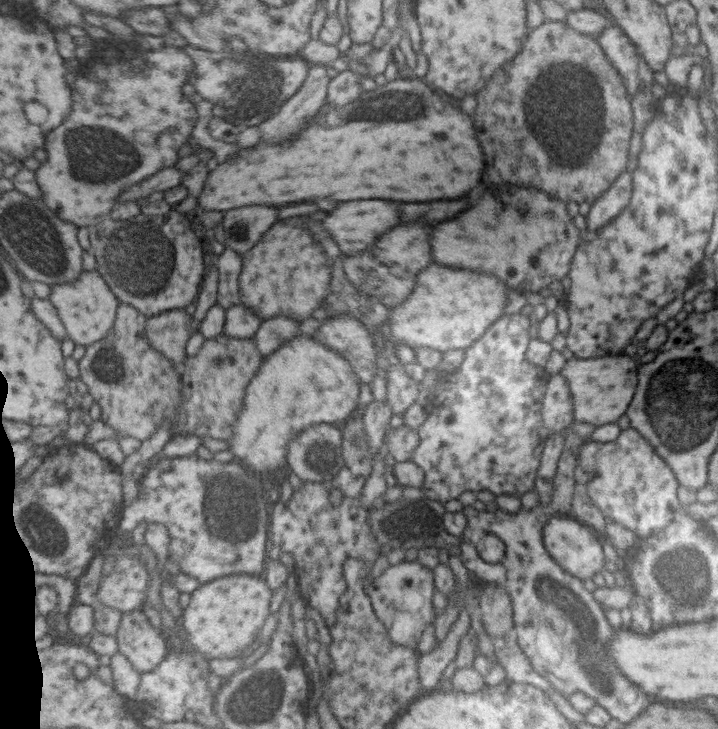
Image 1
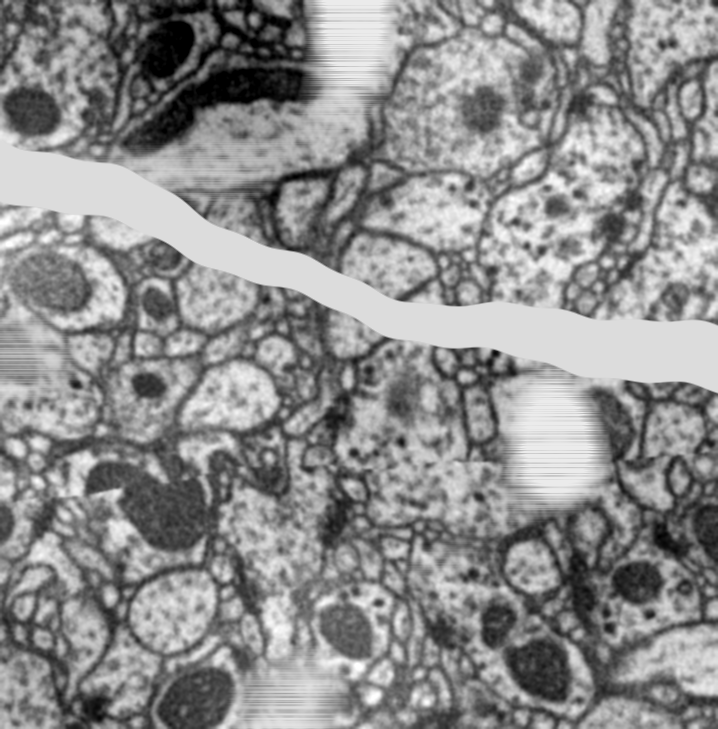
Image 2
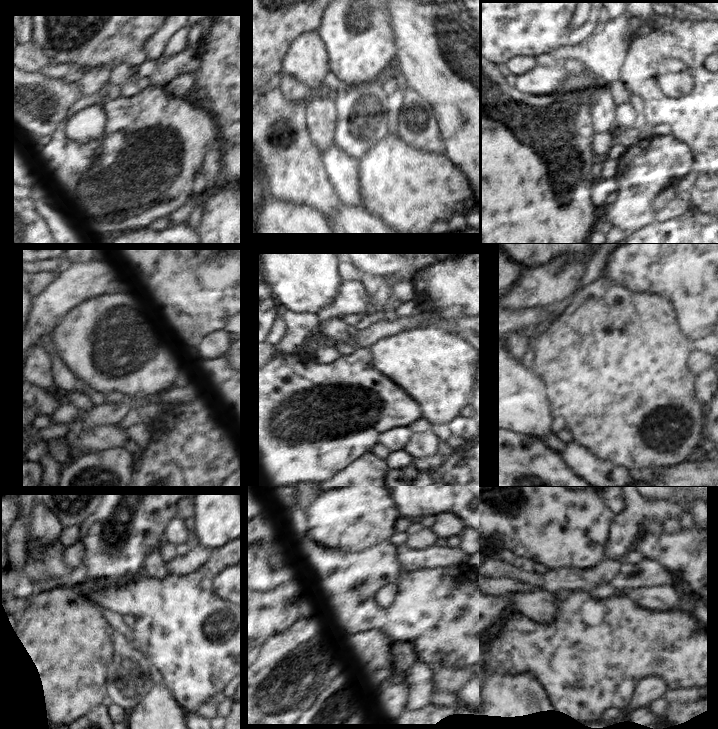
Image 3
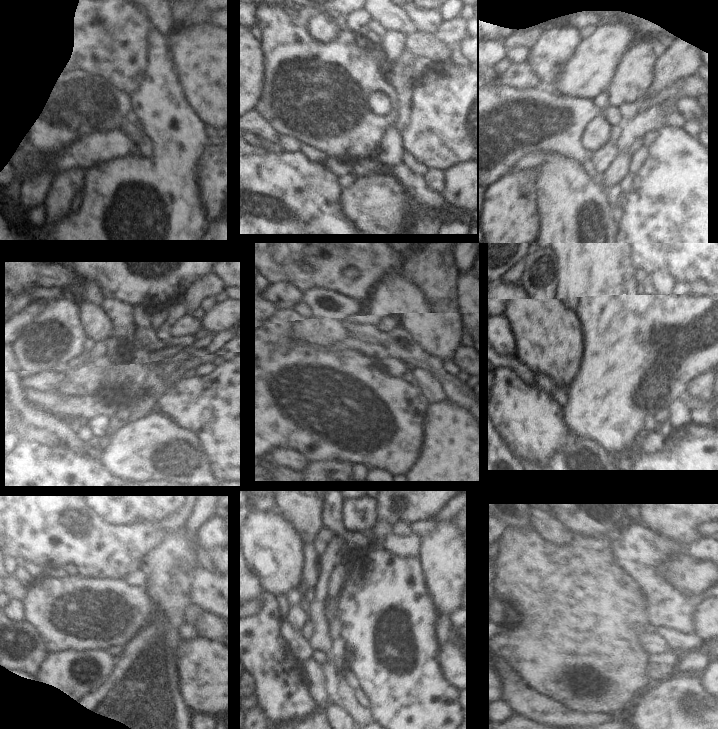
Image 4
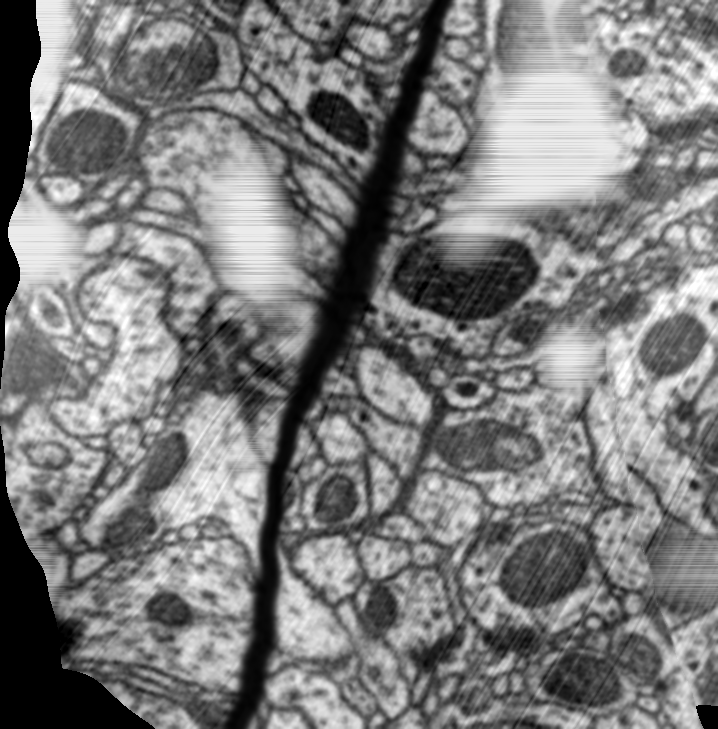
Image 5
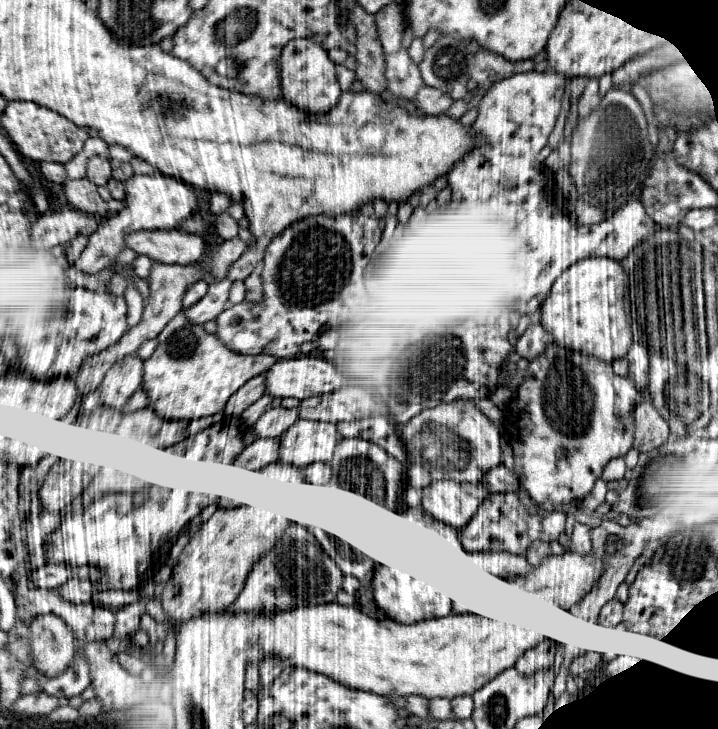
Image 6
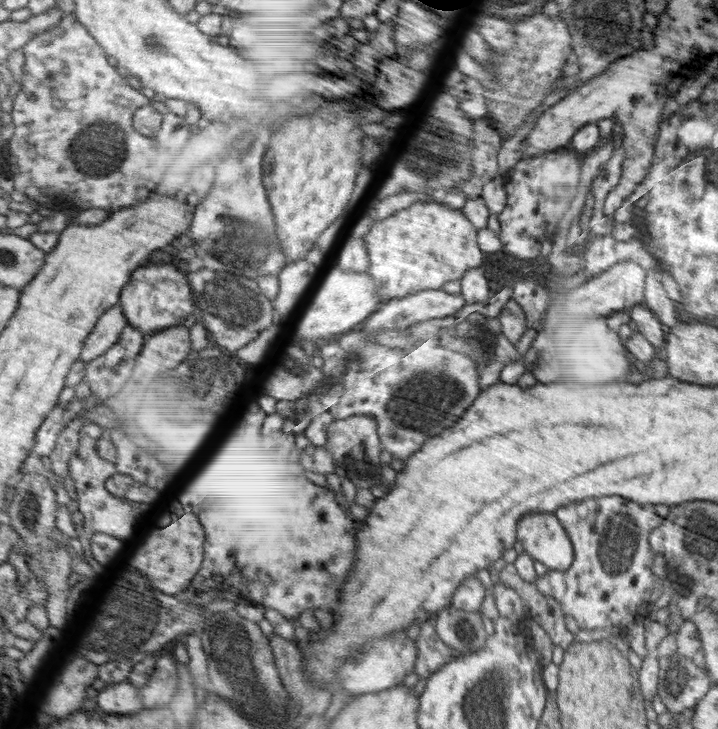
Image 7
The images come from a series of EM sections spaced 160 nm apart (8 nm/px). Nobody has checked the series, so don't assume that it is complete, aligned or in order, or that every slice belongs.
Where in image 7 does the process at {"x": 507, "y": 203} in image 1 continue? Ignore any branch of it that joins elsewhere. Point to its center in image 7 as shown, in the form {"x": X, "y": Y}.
{"x": 636, "y": 88}

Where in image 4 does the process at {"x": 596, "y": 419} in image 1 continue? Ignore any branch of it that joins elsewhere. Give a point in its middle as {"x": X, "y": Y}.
{"x": 273, "y": 553}

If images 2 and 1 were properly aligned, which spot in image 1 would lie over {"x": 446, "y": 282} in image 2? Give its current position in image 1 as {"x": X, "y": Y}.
{"x": 536, "y": 310}

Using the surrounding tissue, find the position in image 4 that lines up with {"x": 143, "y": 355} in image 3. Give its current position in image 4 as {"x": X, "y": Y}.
{"x": 154, "y": 270}

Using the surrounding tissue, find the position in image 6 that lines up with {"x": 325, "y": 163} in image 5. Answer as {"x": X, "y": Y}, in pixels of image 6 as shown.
{"x": 62, "y": 371}

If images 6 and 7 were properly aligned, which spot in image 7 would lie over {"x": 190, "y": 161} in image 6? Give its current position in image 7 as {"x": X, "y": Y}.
{"x": 588, "y": 406}

